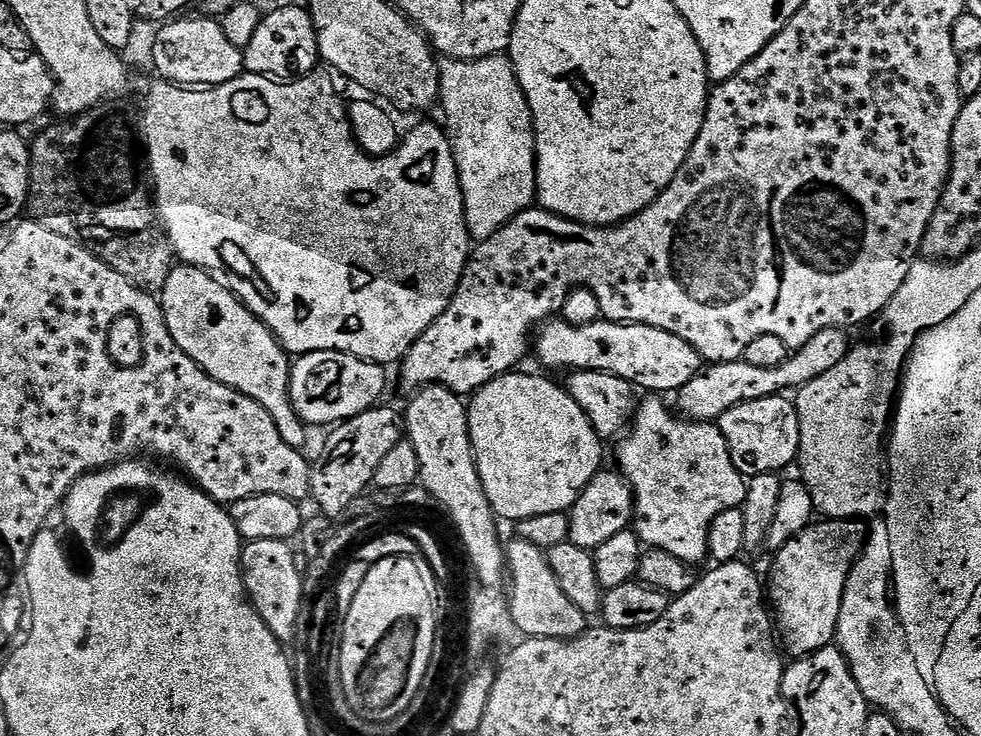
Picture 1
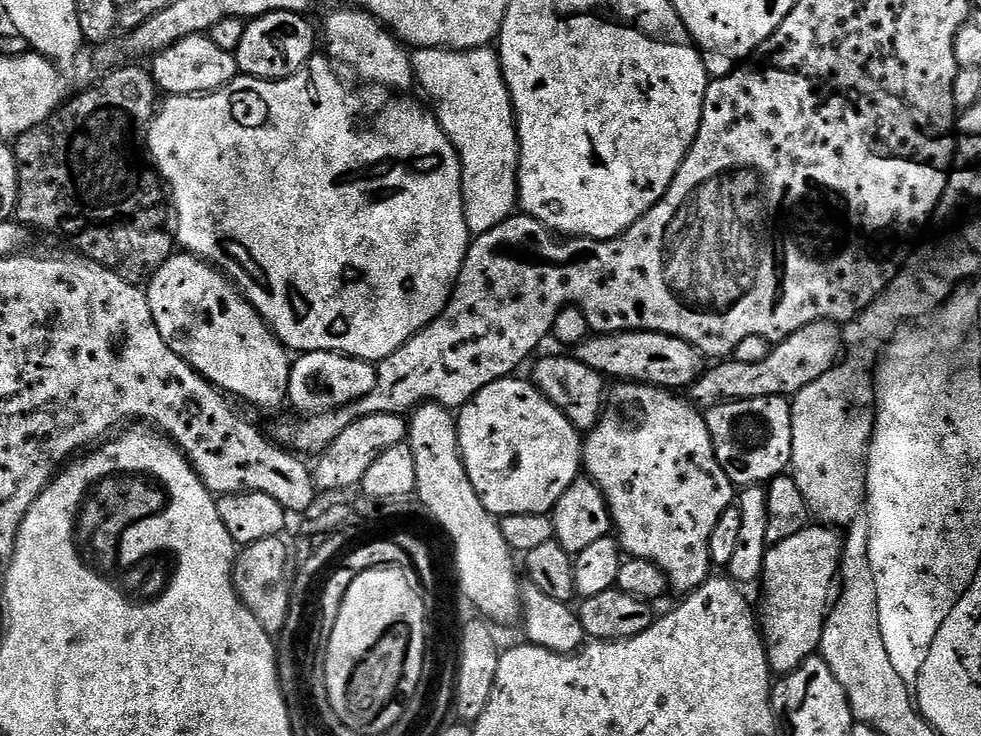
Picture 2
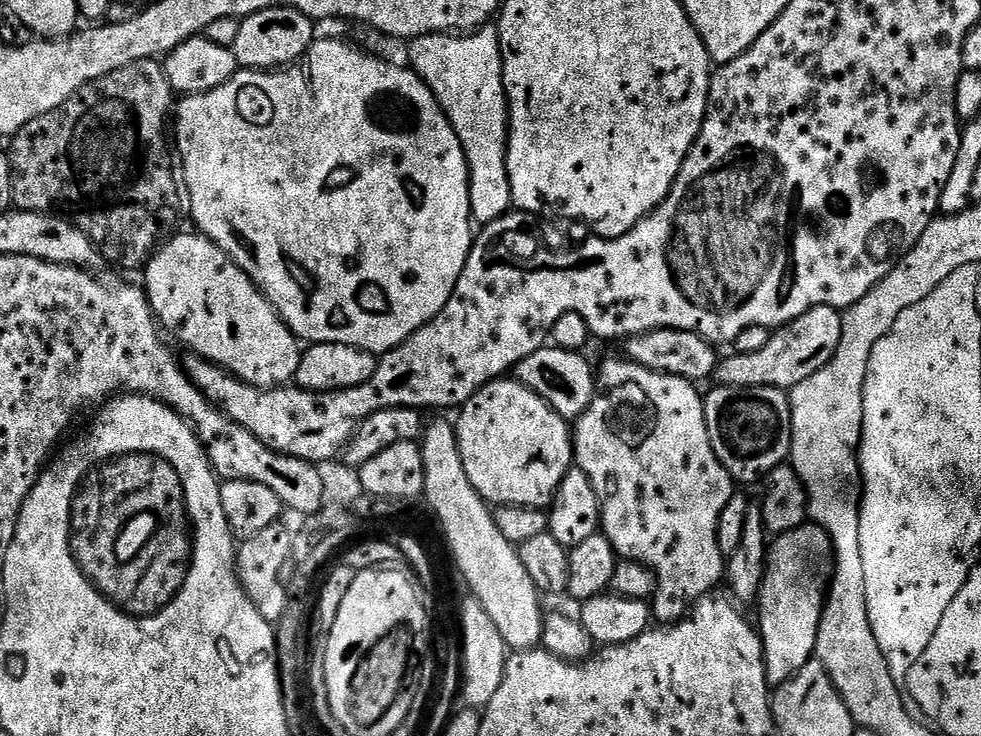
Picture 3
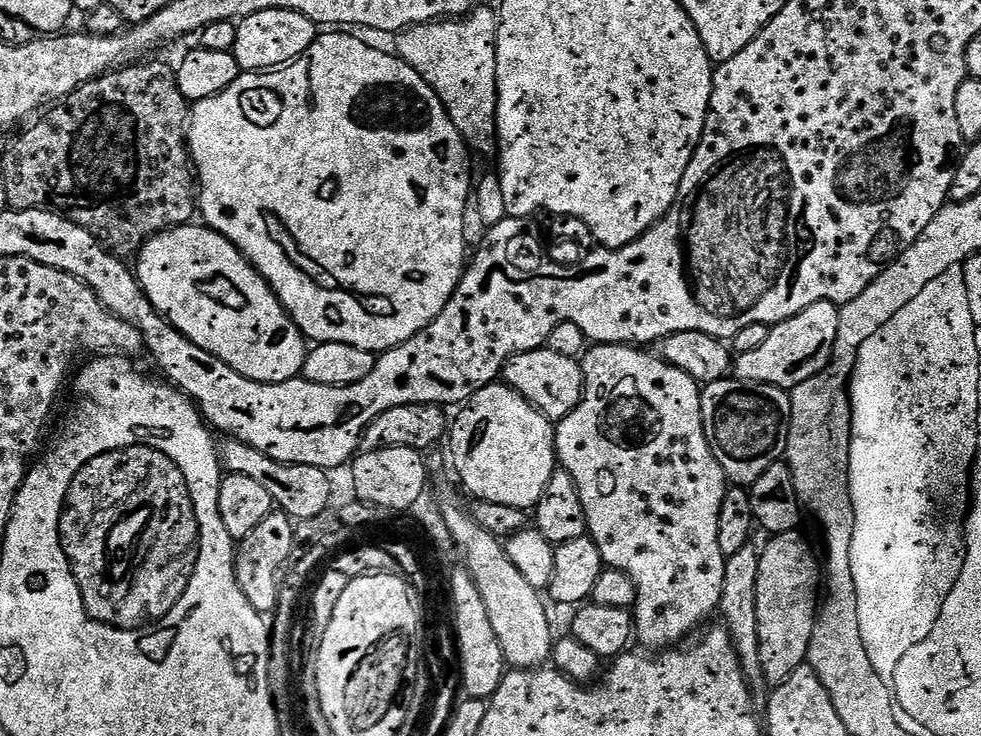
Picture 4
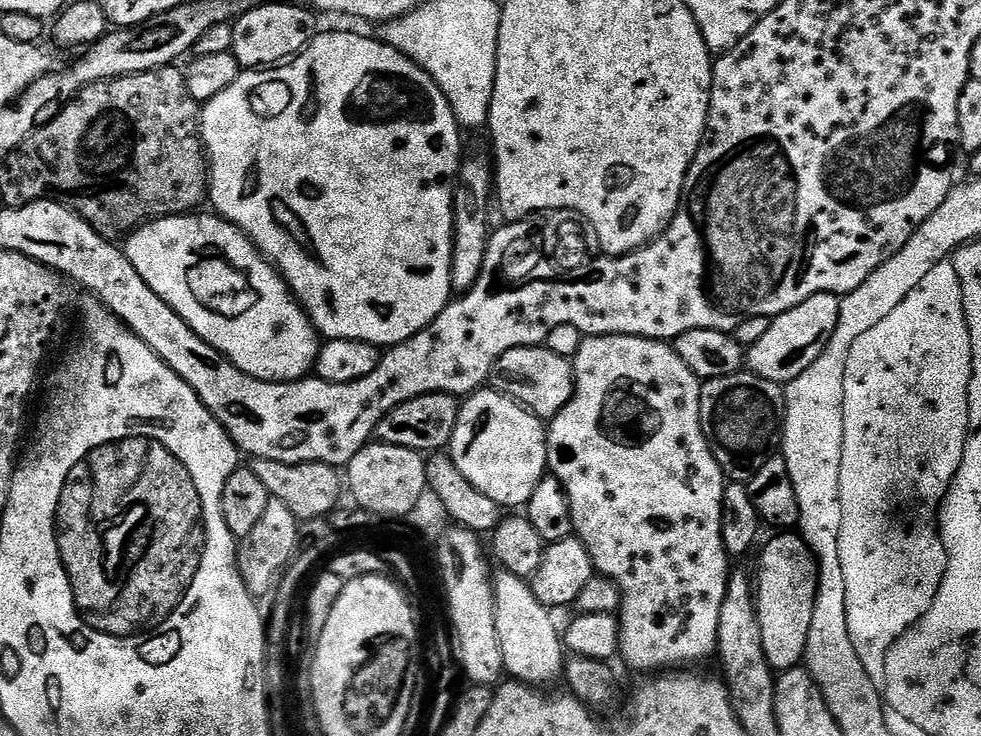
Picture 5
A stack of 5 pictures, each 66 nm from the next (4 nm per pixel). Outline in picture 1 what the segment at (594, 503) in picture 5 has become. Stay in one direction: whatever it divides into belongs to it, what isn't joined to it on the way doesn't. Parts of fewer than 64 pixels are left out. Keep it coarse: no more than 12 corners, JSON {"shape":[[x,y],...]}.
{"shape":[[656,394],[616,448],[641,545],[708,556],[748,480],[719,423]]}

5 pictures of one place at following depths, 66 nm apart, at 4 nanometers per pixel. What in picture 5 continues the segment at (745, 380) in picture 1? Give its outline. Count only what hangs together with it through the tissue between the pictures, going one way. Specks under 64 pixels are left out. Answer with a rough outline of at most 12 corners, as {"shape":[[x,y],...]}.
{"shape":[[814,294],[771,317],[747,371],[781,386],[818,362],[841,297]]}

